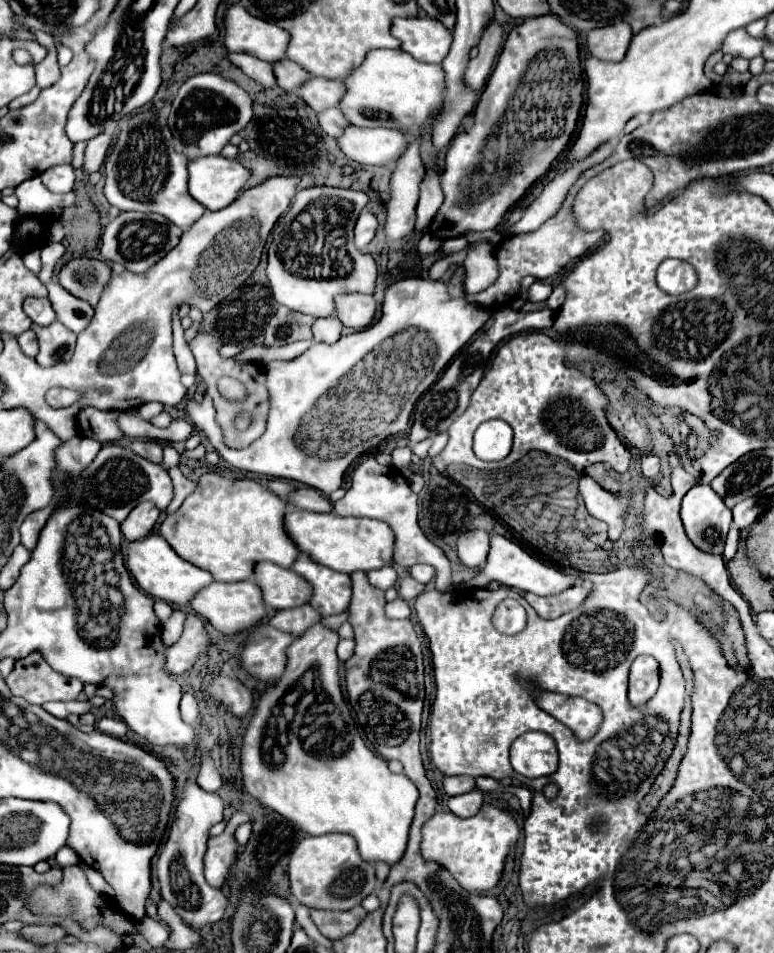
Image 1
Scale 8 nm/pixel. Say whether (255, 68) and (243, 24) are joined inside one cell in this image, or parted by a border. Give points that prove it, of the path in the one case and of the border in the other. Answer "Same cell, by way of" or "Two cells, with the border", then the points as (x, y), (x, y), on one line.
Two cells, with the border (228, 52), (247, 52), (249, 55), (254, 55), (255, 57), (257, 57), (257, 59), (261, 59), (261, 61), (266, 61), (267, 63), (272, 64)

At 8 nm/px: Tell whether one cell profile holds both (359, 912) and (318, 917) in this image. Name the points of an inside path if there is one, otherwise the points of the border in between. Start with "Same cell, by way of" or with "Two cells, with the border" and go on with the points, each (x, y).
Same cell, by way of (326, 917)

